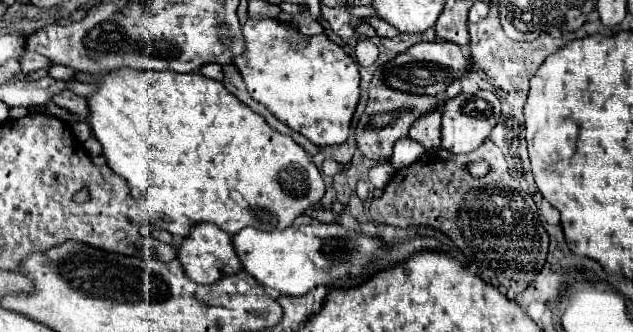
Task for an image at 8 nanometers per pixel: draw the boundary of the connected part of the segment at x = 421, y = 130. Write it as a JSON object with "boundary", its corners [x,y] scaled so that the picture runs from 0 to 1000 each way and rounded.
{"boundary":[[[684,334],[659,358],[649,383],[649,407],[656,407],[656,425],[671,449],[697,443],[697,340]]]}

